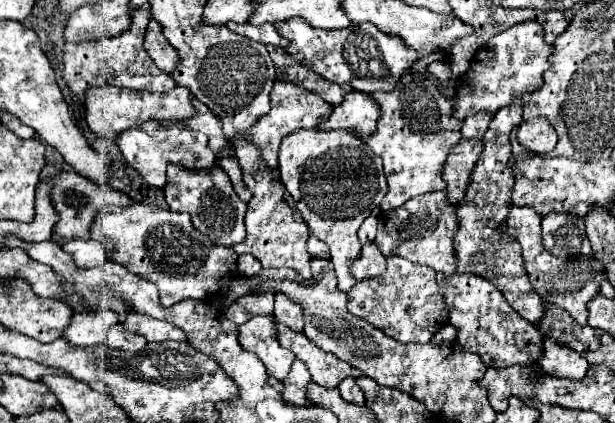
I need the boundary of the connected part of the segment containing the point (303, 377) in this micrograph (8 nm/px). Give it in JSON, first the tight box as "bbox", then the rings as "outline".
{"bbox":[282,360,314,406],"outline":[[[296,360],[292,364],[292,370],[288,374],[288,378],[284,380],[284,392],[282,398],[294,406],[314,406],[312,402],[308,402],[308,384],[312,382],[308,368],[304,366],[304,362]]]}

